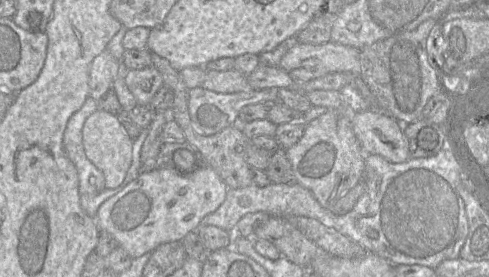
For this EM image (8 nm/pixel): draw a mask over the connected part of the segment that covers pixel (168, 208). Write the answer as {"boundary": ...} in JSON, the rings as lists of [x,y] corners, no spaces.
{"boundary":[[[207,164],[190,174],[180,174],[166,168],[141,171],[120,192],[100,205],[95,220],[99,229],[109,232],[117,241],[118,246],[134,259],[154,251],[163,243],[181,241],[187,233],[197,231],[201,220],[224,202],[227,190],[228,186],[225,182]]]}

